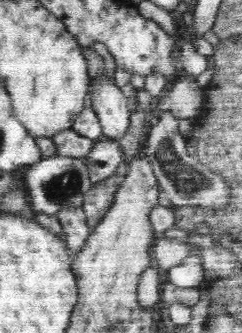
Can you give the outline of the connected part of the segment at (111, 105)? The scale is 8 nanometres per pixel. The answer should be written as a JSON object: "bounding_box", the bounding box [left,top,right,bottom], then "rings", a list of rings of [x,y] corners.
{"bounding_box":[91,76,130,139],"rings":[[[100,76],[91,81],[91,108],[100,121],[103,136],[118,139],[129,130],[130,109],[124,93],[114,79]]]}

